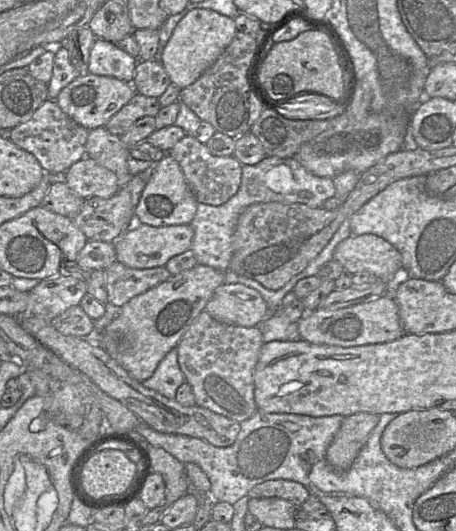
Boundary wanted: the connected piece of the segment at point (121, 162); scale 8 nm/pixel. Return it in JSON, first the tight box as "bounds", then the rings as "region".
{"bounds":[86,126,132,188],"region":[[[105,126],[89,131],[86,142],[86,157],[114,172],[119,180],[119,188],[132,177],[128,168],[130,149],[120,137],[110,133]]]}

